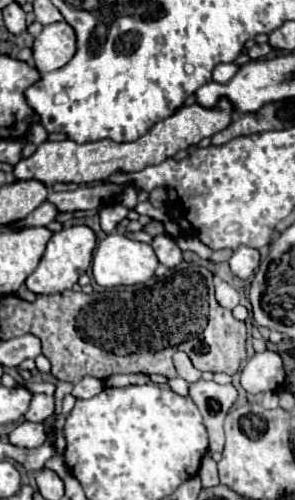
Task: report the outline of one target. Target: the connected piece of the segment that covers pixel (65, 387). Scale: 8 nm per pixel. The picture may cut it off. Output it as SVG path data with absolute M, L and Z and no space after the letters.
M59 381L56 384L56 391L54 394L55 397L55 413L61 414L62 412L62 402L66 395L71 394L73 389L73 384L69 382Z

